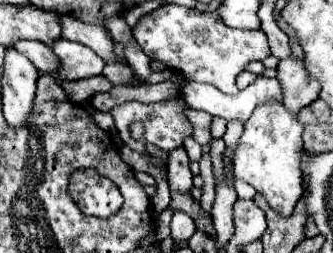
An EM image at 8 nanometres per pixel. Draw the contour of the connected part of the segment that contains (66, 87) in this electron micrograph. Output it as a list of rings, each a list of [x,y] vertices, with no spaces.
[[[102,74],[84,80],[62,81],[58,84],[65,91],[68,98],[78,104],[87,101],[96,93],[107,92],[113,87]]]

